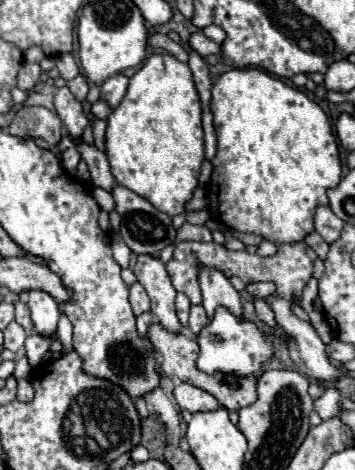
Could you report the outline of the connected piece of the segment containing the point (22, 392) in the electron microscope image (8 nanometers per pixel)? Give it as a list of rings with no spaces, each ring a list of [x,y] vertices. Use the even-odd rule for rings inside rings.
[[[20,379],[18,381],[18,399],[22,403],[30,403],[34,399],[34,389],[32,389],[32,385],[30,385],[28,379]]]

